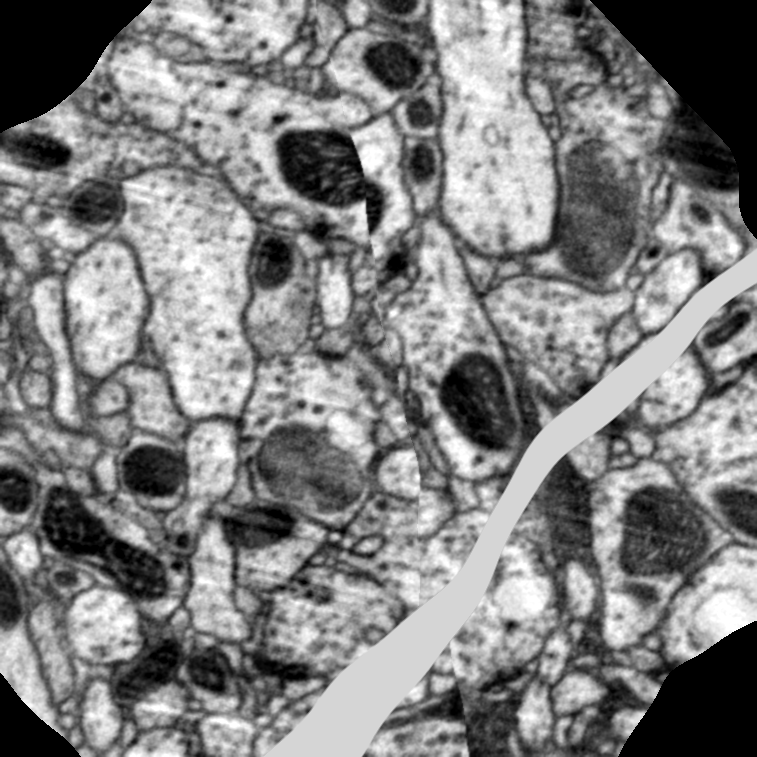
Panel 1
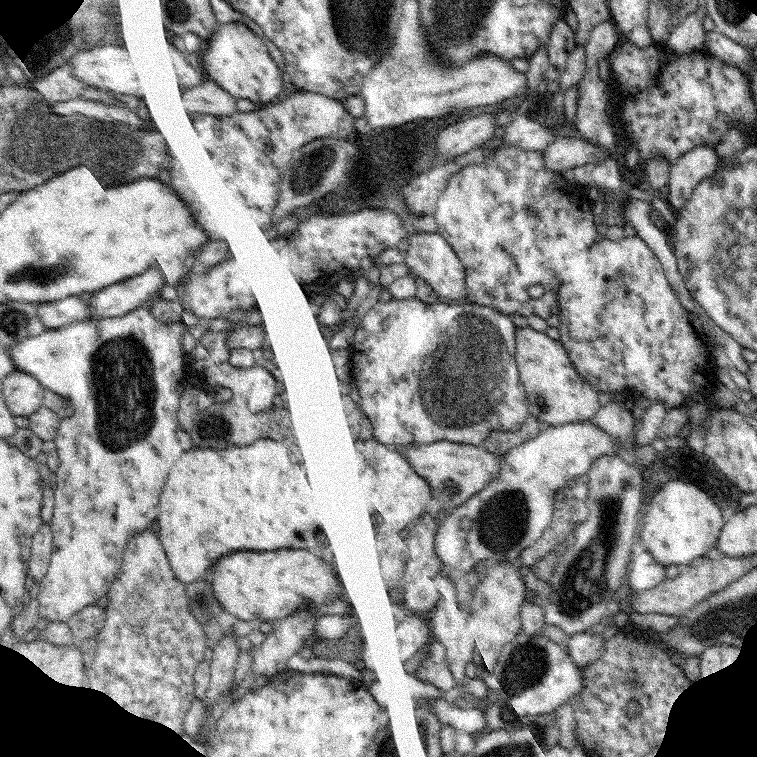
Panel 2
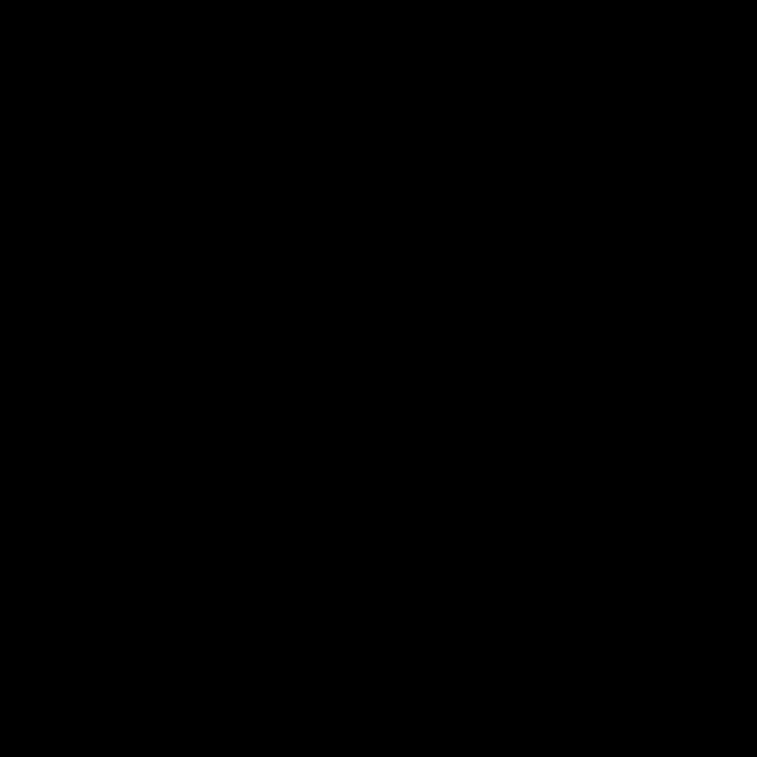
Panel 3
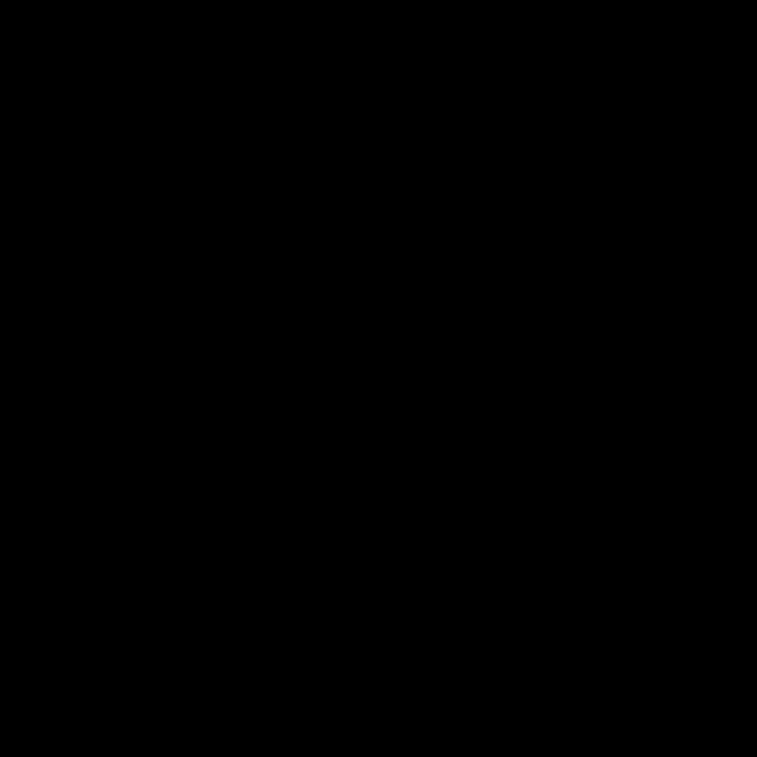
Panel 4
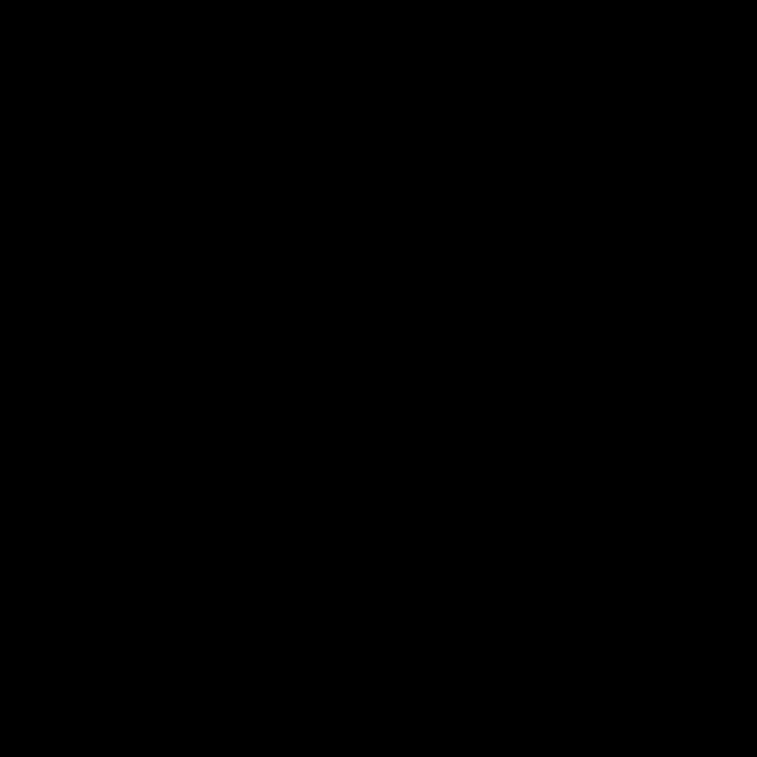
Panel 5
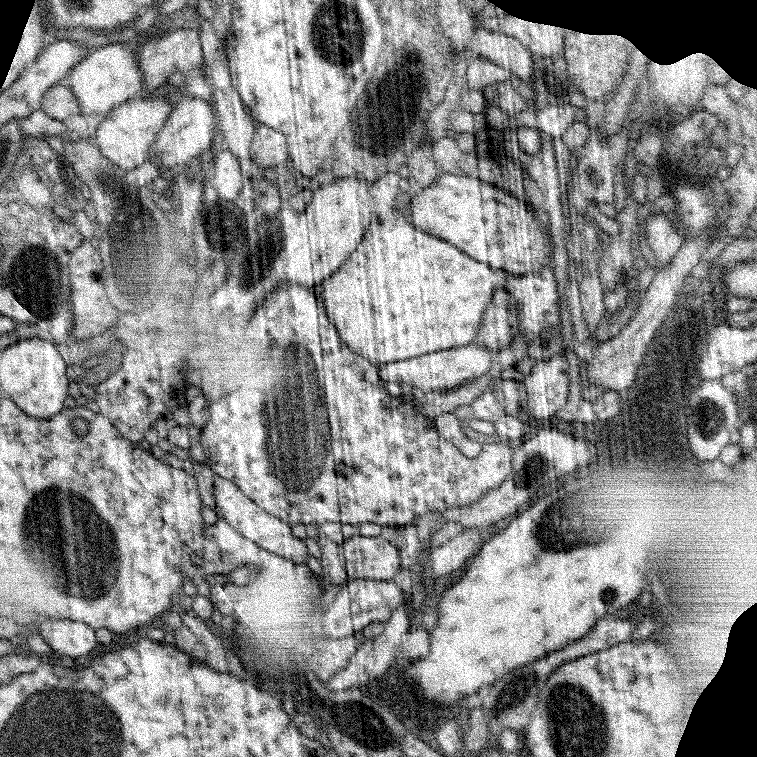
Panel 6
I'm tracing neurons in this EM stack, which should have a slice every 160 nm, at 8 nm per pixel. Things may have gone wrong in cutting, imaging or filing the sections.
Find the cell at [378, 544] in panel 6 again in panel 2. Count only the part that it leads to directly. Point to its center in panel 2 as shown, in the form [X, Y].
[431, 259]

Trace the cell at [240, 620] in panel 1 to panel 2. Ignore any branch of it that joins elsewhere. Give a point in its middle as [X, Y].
[499, 523]

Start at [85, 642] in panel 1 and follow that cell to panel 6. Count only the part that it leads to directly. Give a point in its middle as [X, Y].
[31, 372]

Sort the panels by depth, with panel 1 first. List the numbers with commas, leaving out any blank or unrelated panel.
1, 2, 6

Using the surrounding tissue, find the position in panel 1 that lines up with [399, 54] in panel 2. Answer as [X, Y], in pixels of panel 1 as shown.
[666, 524]

